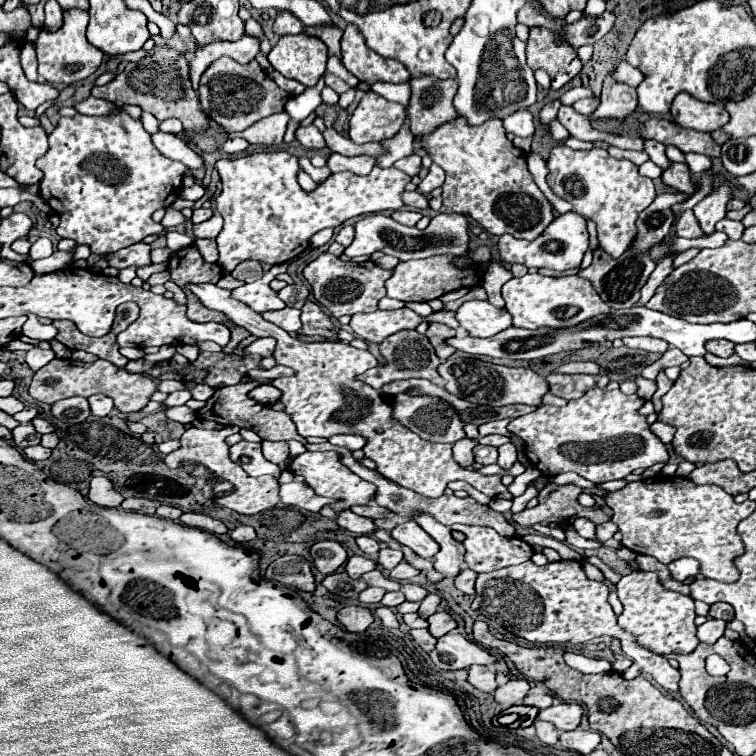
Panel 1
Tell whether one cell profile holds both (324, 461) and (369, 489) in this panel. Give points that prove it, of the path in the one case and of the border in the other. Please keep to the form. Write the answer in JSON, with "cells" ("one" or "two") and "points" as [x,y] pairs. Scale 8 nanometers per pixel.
{"cells":"one","points":[[362,491]]}

